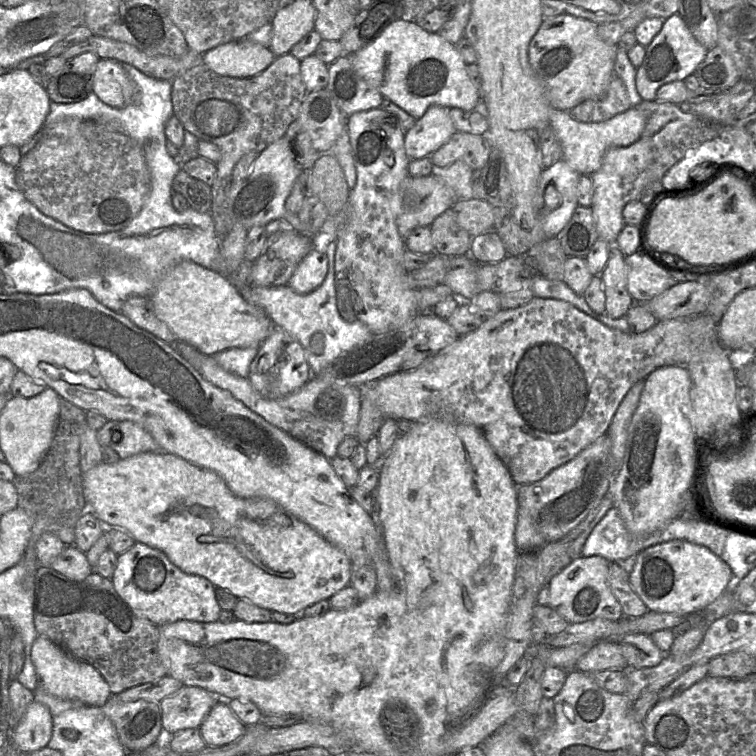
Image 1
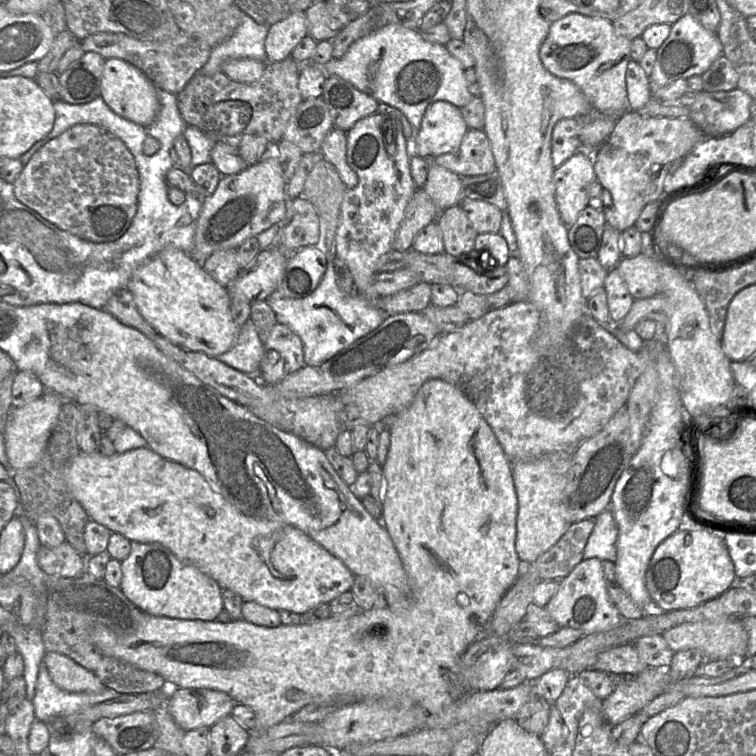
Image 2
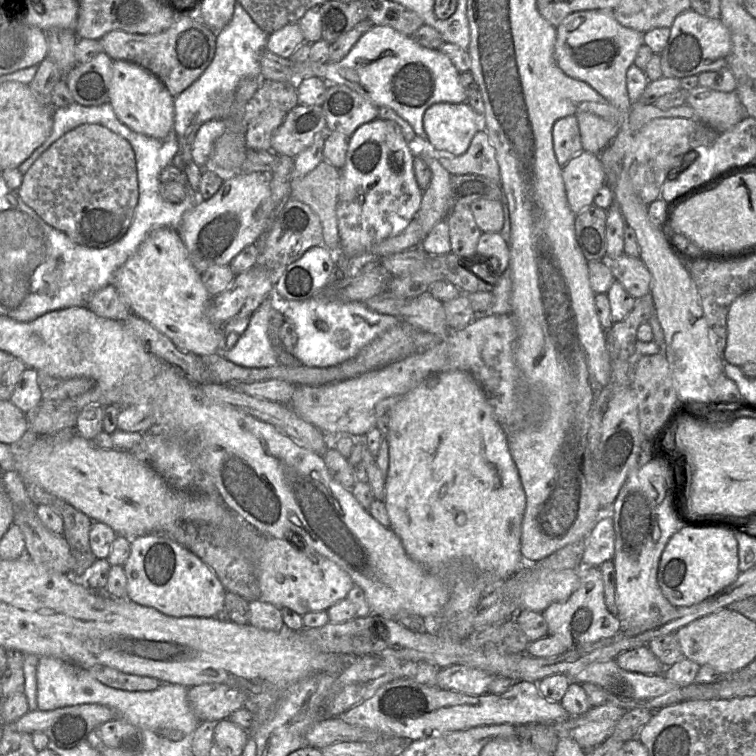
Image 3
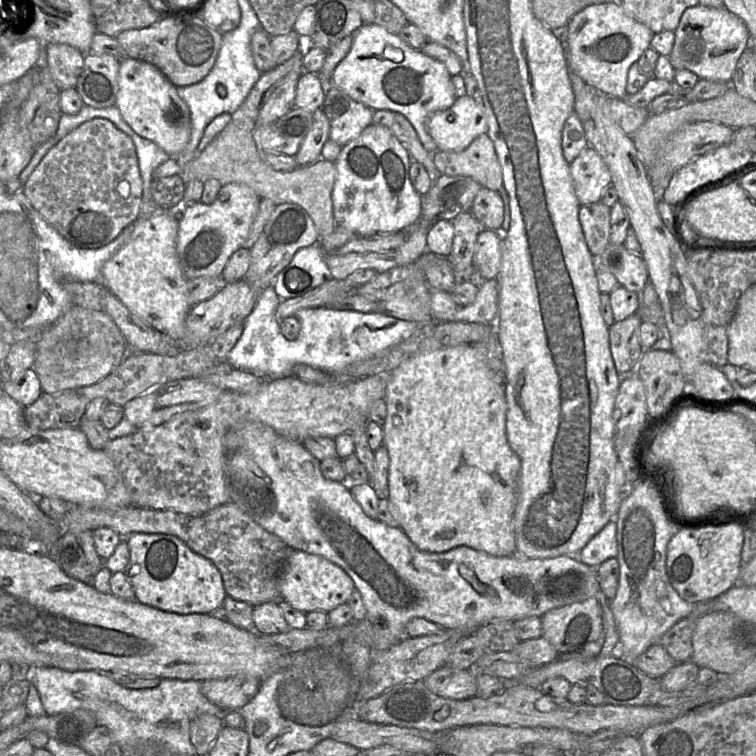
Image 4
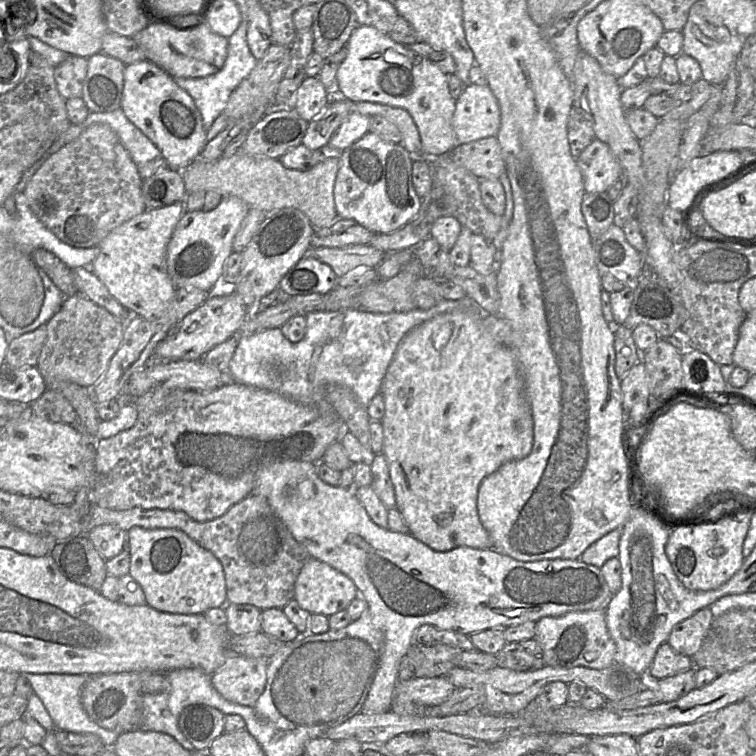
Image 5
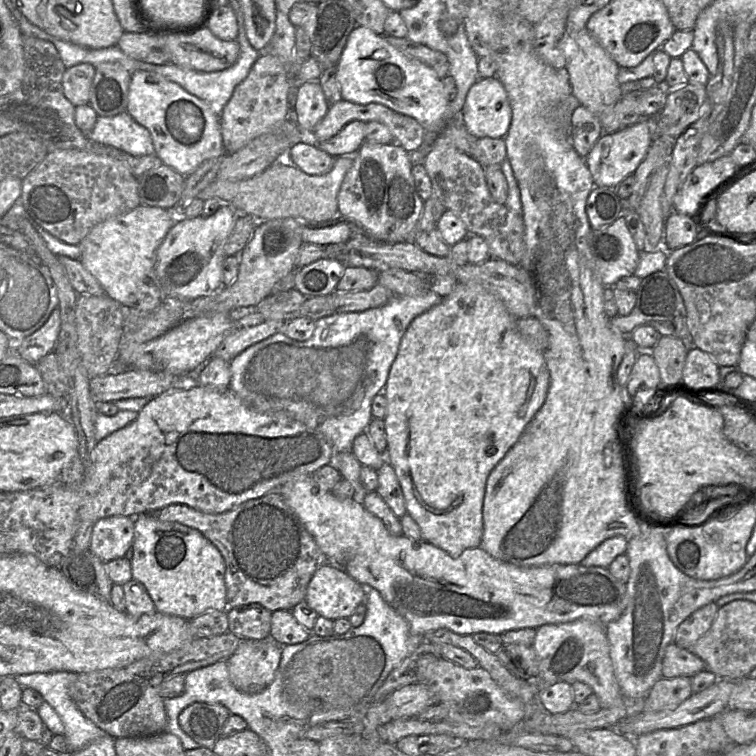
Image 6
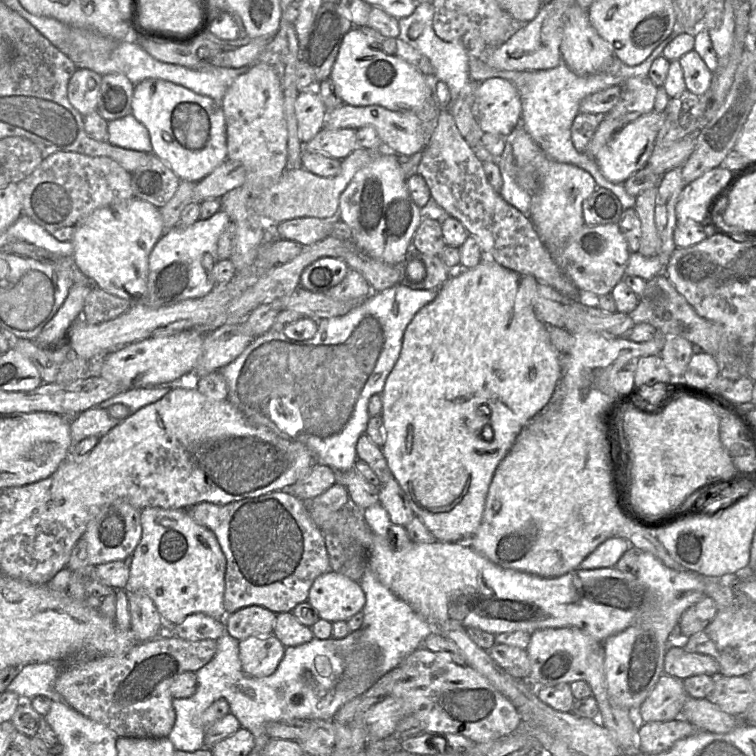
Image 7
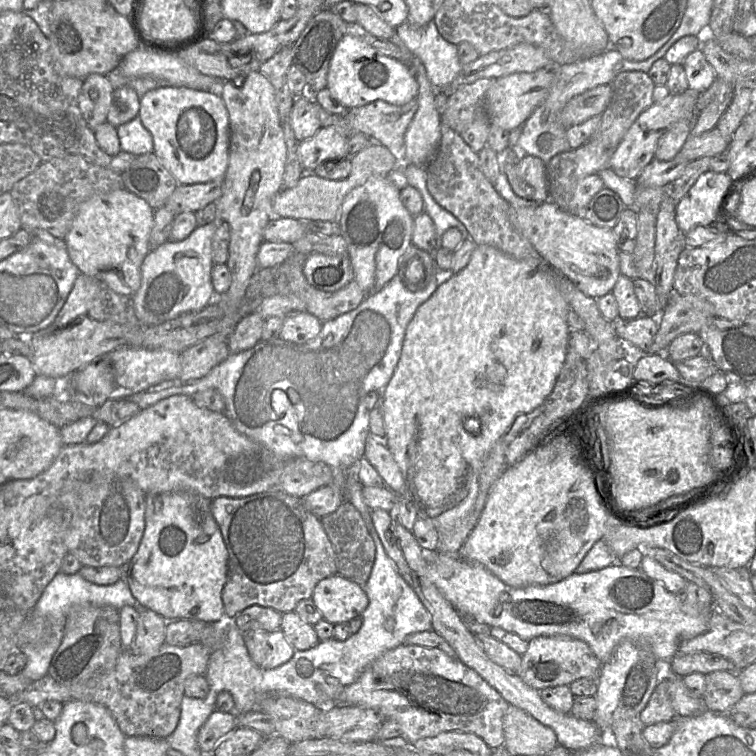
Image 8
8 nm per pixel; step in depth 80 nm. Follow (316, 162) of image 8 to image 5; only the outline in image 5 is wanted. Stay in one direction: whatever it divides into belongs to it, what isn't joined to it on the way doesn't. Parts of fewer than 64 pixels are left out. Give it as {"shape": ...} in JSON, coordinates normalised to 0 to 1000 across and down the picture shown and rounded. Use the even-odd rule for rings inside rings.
{"shape":[[[472,148],[462,151],[430,194],[433,202],[448,202],[463,194],[488,173],[488,165],[489,155]]]}

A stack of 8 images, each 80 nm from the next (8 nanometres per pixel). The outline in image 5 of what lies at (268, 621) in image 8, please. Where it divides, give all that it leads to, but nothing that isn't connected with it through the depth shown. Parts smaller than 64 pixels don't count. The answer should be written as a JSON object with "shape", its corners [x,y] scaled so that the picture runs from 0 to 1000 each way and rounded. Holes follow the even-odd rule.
{"shape":[[[299,798],[299,829],[307,840],[336,839],[345,835],[345,810],[331,799]]]}

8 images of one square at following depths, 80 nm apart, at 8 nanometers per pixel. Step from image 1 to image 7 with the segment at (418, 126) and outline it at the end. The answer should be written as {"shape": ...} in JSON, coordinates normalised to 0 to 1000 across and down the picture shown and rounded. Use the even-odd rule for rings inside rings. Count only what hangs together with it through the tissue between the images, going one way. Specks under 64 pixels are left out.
{"shape":[[[646,103],[630,114],[626,148],[639,176],[676,181],[689,164],[688,124],[675,106]]]}

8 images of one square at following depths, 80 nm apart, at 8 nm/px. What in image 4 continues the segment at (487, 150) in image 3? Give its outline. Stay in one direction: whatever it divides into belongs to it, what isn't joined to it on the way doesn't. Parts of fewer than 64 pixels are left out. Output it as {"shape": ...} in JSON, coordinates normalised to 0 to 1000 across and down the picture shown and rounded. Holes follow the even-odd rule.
{"shape":[[[644,177],[632,180],[611,200],[577,200],[573,212],[583,231],[618,233],[652,251],[665,246],[664,222]]]}

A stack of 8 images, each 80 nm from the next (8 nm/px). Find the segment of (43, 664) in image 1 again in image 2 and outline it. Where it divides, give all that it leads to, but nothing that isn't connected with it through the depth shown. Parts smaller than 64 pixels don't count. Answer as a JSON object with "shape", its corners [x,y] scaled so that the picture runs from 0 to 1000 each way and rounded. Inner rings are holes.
{"shape":[[[61,861],[57,878],[70,902],[83,913],[130,917],[140,909],[124,890],[81,864]]]}

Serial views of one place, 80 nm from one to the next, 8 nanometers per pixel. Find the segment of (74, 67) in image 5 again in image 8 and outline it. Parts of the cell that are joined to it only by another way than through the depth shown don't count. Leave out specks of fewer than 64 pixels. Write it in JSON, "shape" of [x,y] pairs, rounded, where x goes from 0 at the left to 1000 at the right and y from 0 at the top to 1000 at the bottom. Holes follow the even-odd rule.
{"shape":[[[119,98],[110,104],[103,139],[122,173],[142,160],[151,118],[151,112],[140,99]]]}

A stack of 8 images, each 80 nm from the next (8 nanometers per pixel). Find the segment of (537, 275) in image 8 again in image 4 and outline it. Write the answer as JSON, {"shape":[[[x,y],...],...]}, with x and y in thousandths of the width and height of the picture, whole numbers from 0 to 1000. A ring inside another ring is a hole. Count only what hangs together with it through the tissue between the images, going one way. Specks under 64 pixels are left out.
{"shape":[[[623,455],[554,464],[534,476],[522,489],[515,493],[515,504],[508,529],[512,550],[507,562],[507,589],[515,602],[513,665],[515,675],[540,712],[549,722],[562,730],[583,731],[607,722],[618,722],[651,735],[685,734],[679,697],[680,677],[685,664],[685,634],[689,610],[673,589],[669,573],[671,529],[667,496],[646,484]]]}

